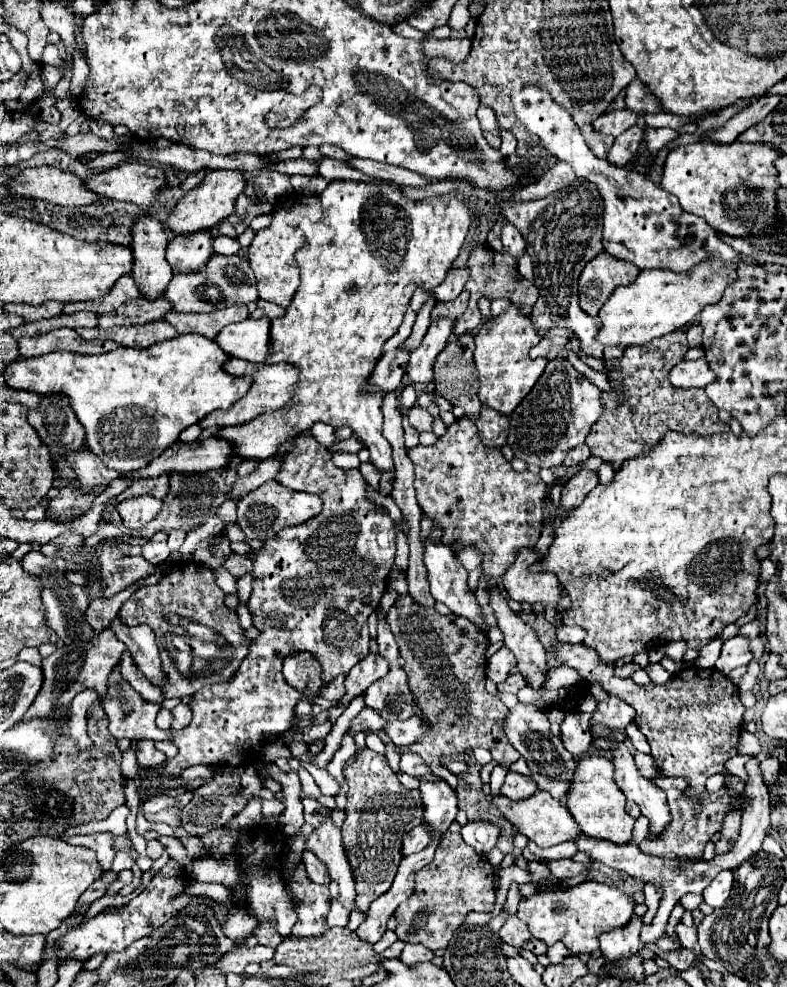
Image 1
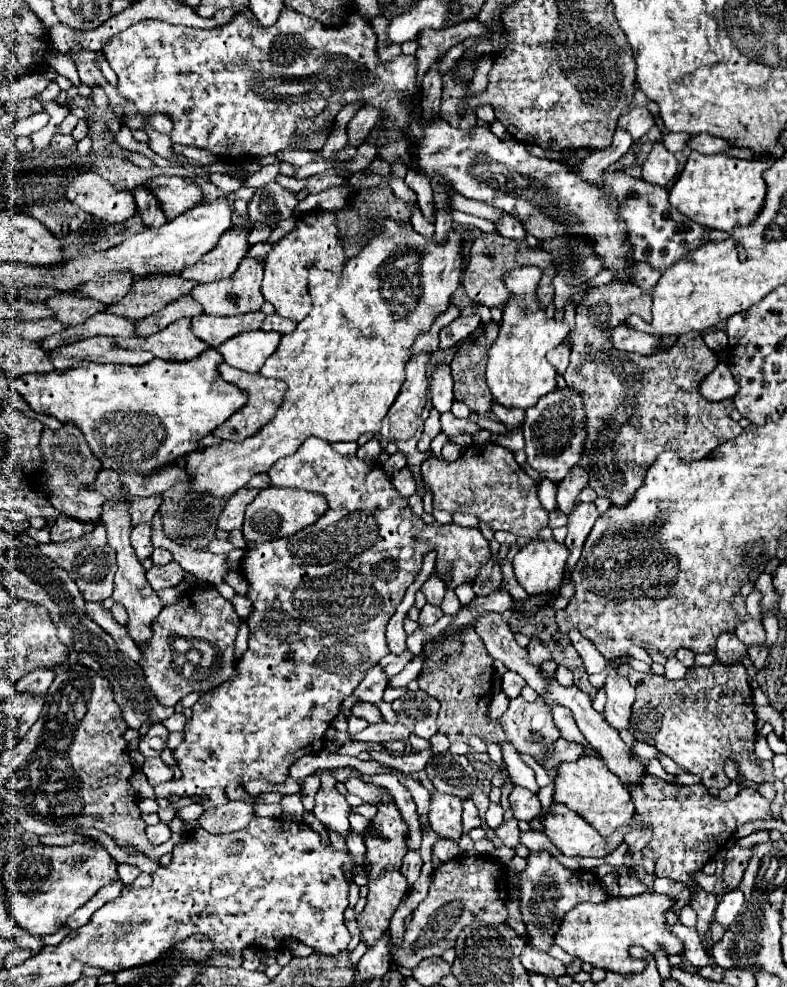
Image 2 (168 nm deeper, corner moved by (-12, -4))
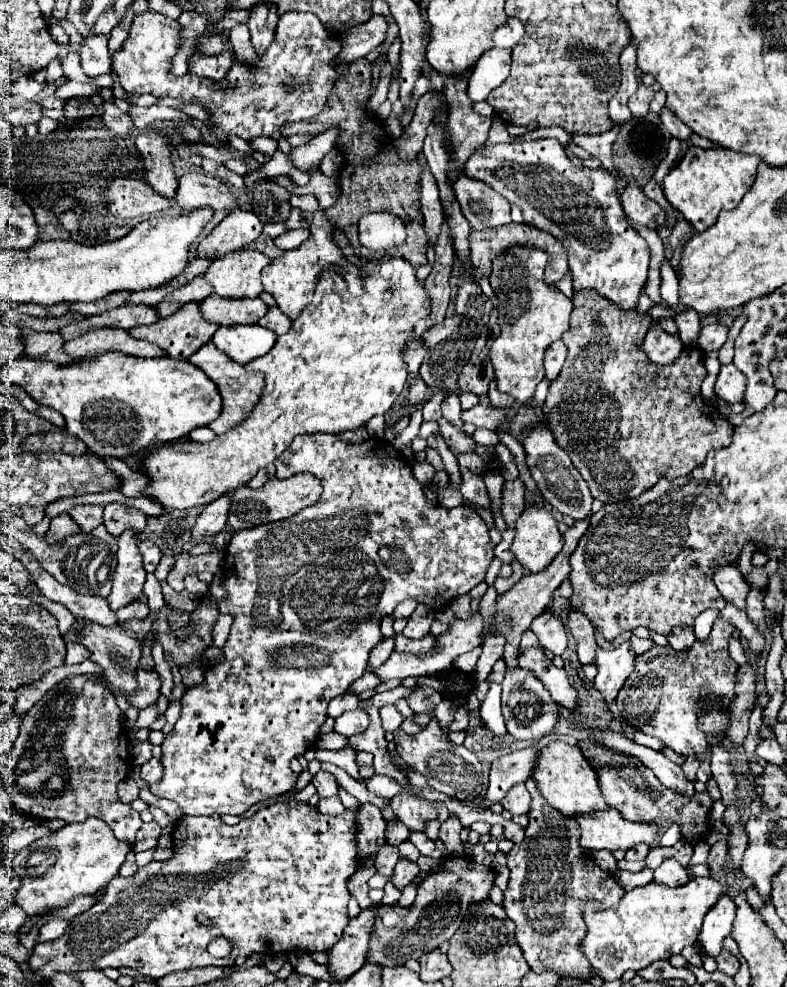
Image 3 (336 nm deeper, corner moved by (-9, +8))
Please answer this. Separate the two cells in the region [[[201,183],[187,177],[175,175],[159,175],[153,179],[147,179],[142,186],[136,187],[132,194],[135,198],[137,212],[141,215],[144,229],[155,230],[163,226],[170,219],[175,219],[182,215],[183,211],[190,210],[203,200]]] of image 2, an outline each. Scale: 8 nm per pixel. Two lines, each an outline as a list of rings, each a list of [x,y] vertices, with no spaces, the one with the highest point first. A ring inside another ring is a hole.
[[[159,175],[147,179],[142,186],[146,186],[158,200],[167,220],[175,219],[183,211],[190,210],[203,200],[201,183],[187,177],[175,175]]]
[[[138,186],[132,192],[135,198],[137,212],[141,215],[144,229],[155,230],[167,223],[167,217],[159,205],[159,200],[147,191],[146,186]]]

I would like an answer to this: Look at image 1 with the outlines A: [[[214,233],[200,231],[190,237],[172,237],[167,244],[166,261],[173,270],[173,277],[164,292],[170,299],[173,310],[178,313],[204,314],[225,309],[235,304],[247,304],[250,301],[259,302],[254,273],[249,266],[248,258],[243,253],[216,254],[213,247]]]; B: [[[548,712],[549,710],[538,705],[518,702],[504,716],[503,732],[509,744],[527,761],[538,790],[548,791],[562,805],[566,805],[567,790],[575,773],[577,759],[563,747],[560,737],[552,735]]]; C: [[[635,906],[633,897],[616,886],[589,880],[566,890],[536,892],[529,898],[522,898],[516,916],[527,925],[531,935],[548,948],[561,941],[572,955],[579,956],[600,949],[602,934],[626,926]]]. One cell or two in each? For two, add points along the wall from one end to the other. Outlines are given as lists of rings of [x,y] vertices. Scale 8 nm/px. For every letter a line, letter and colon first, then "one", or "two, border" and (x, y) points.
A: two, border (215, 253), (206, 262), (205, 268), (197, 272), (178, 272), (174, 274)
B: one
C: one

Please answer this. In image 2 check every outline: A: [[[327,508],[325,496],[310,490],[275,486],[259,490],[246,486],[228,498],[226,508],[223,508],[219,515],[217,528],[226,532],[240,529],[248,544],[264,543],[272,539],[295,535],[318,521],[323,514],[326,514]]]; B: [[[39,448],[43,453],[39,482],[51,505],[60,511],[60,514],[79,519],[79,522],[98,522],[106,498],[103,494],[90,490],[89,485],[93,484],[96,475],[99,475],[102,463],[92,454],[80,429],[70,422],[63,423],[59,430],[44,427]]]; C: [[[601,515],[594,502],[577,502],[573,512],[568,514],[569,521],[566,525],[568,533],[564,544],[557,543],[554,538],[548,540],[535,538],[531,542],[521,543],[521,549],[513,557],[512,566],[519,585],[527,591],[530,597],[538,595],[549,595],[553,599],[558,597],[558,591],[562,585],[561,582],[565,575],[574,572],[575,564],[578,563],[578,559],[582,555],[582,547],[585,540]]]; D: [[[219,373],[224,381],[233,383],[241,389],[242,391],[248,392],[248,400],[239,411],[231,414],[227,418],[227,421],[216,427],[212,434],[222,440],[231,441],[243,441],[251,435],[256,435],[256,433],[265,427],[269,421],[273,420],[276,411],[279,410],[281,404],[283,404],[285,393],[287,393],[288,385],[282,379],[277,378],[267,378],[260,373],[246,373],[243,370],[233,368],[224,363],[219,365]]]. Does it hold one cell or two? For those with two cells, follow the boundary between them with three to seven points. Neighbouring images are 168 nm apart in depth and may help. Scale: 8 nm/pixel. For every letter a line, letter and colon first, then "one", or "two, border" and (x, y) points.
A: two, border (260, 490), (246, 507), (240, 529)
B: one
C: two, border (564, 543), (568, 551), (565, 561), (565, 571), (567, 573)
D: one

